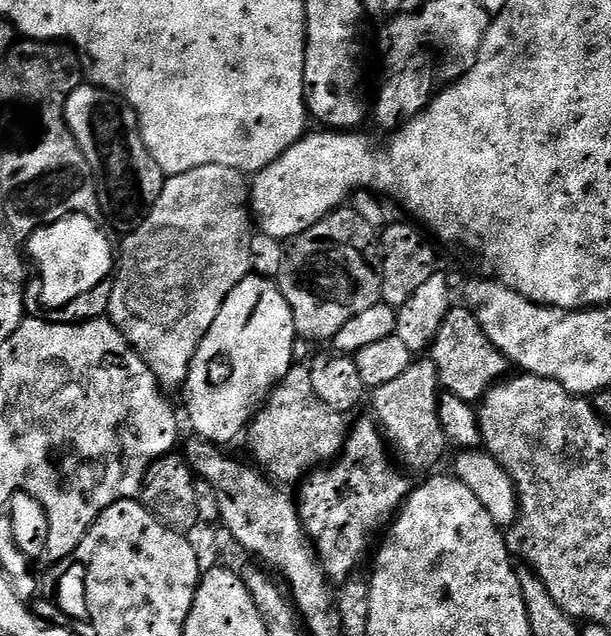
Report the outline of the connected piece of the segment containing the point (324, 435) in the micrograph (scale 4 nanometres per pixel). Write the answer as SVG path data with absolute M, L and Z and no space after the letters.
M296 363L257 409L246 430L246 438L256 456L255 464L273 482L299 482L309 471L339 458L350 428L349 422L344 421L347 421L345 414L335 413L314 395L308 365Z

